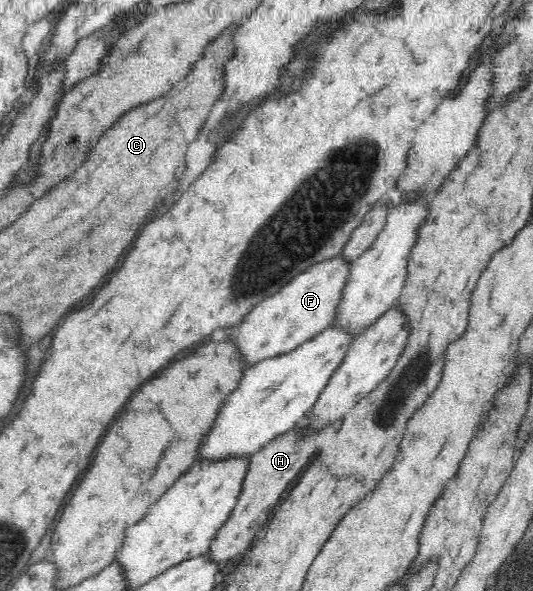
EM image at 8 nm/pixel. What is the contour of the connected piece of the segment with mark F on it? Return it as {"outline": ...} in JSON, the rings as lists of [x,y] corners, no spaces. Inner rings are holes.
{"outline":[[[342,253],[307,266],[277,291],[262,298],[262,302],[253,307],[240,325],[231,328],[229,337],[242,351],[248,366],[265,358],[286,354],[331,326],[337,320],[336,314],[348,286],[350,266],[351,262]]]}

